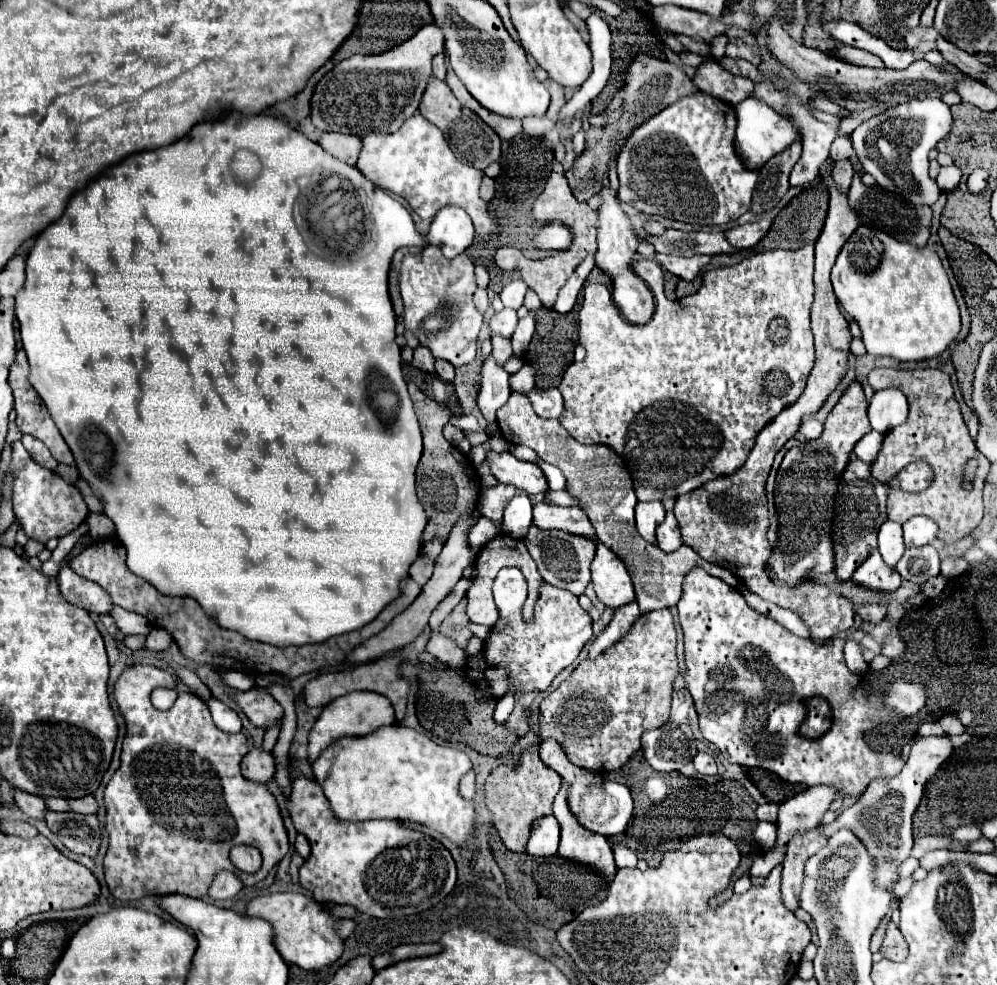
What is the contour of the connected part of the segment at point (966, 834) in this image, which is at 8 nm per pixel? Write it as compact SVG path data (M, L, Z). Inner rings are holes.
M961 826L953 832L953 838L955 838L955 844L951 846L951 850L965 850L963 844L981 838L981 830L979 826Z

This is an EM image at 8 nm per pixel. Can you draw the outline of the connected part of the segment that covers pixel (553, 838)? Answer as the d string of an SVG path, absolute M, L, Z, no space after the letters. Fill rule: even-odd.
M545 816L535 822L527 842L527 854L553 856L559 846L559 822L555 816Z

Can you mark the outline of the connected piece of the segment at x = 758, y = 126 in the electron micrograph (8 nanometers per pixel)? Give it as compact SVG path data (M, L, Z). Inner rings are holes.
M745 98L735 106L737 114L737 136L735 136L735 148L739 158L749 170L759 170L771 156L785 150L795 138L799 138L799 130L781 114L777 114L773 108L769 108L765 102L757 98Z

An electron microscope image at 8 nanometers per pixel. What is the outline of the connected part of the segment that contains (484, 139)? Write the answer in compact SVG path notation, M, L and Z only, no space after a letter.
M435 76L429 78L427 90L425 90L425 94L421 98L421 104L419 104L419 112L445 134L447 142L451 142L453 154L461 162L467 162L467 164L471 164L477 170L485 170L491 162L499 160L499 154L501 154L501 140L499 140L499 136L493 132L493 128L483 124L471 110L463 108L457 102L457 98L453 96L453 92L451 92L451 88L447 86L445 80L439 80Z

